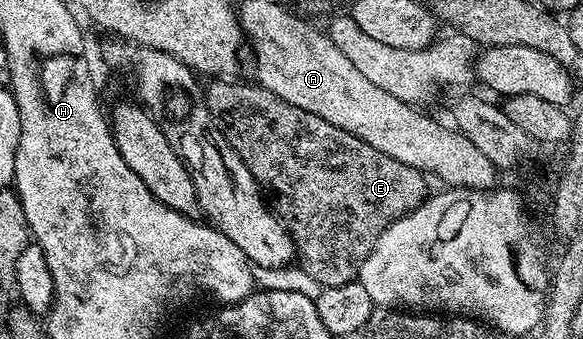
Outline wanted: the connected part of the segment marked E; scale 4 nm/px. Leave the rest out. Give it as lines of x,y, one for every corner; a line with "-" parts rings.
235,78
212,79
208,83
211,85
206,85
205,88
207,109
215,119
215,127
229,142
229,146
233,146
233,150
237,150
241,162
245,162
245,166
249,168
249,174
253,174
253,178
259,184
260,189
269,196
271,192
272,197
270,196
270,199
273,201
273,211
282,220
287,231
291,233
291,240
295,244
298,267
303,268
304,272
309,274
309,278
320,289
345,286
349,282
358,280
361,266
365,262
367,255
373,250
377,238
381,238
381,234
390,224
397,222
403,216
407,216
413,210
417,210
423,204
423,201
427,199
429,195
429,189
427,189
428,177
424,173
417,171
413,166
405,166
405,162
397,162
397,158
389,158
389,154
381,154
381,150
369,146
369,142
365,142
353,134
325,122
325,118
317,118
317,114
309,114
309,110
301,110
297,106
277,98
269,90
260,88
258,84
254,82
238,84
237,81
238,79

